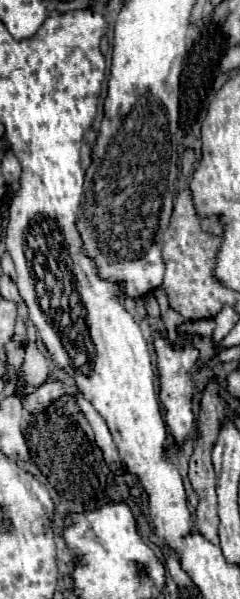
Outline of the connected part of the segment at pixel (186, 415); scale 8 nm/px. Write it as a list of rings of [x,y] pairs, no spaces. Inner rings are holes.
[[[162,336],[156,338],[154,342],[154,350],[158,356],[158,376],[160,376],[160,400],[162,406],[166,410],[166,422],[168,428],[172,432],[172,436],[176,438],[176,442],[184,442],[184,438],[188,436],[192,422],[194,422],[194,414],[192,414],[192,396],[196,392],[196,388],[192,386],[192,378],[190,372],[192,368],[196,368],[198,364],[198,352],[192,346],[186,348],[174,348],[168,340],[164,340]]]

